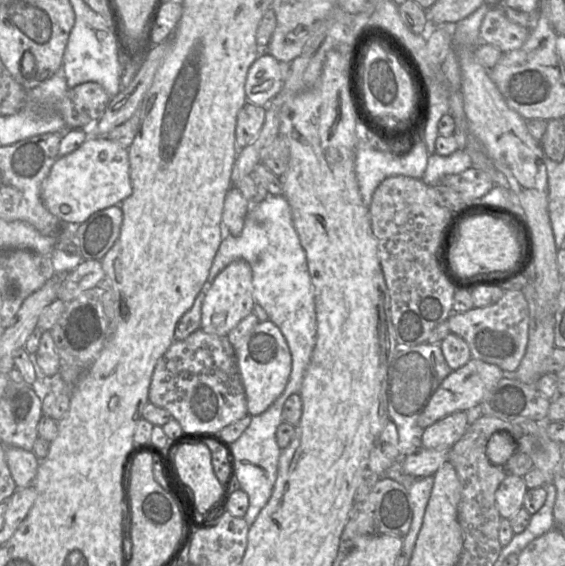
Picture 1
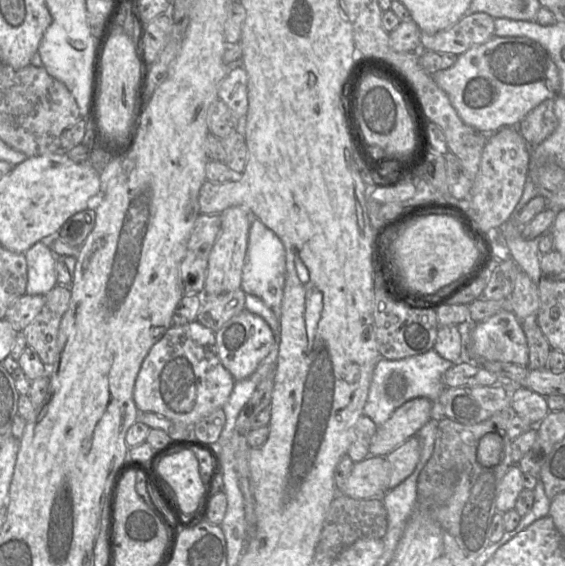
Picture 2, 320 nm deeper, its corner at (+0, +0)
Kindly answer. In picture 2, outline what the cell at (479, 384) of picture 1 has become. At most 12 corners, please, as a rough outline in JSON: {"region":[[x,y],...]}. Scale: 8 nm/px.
{"region":[[414,398],[377,427],[370,456],[386,457],[431,419]]}

